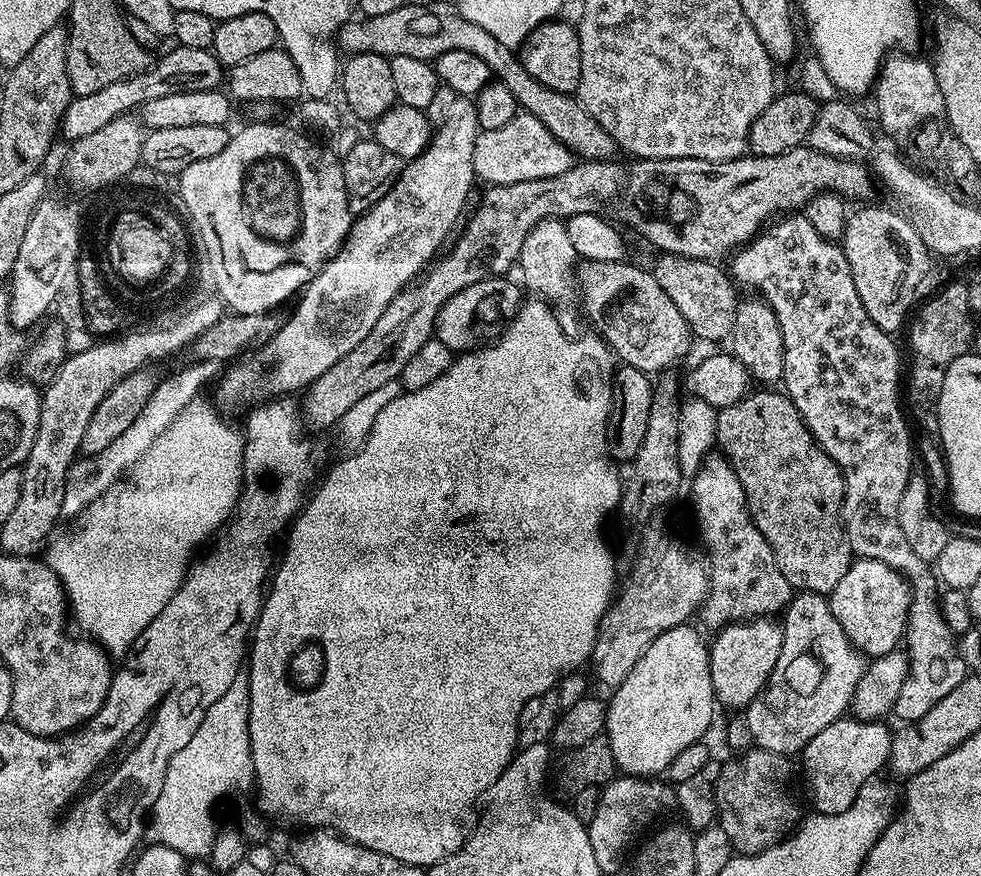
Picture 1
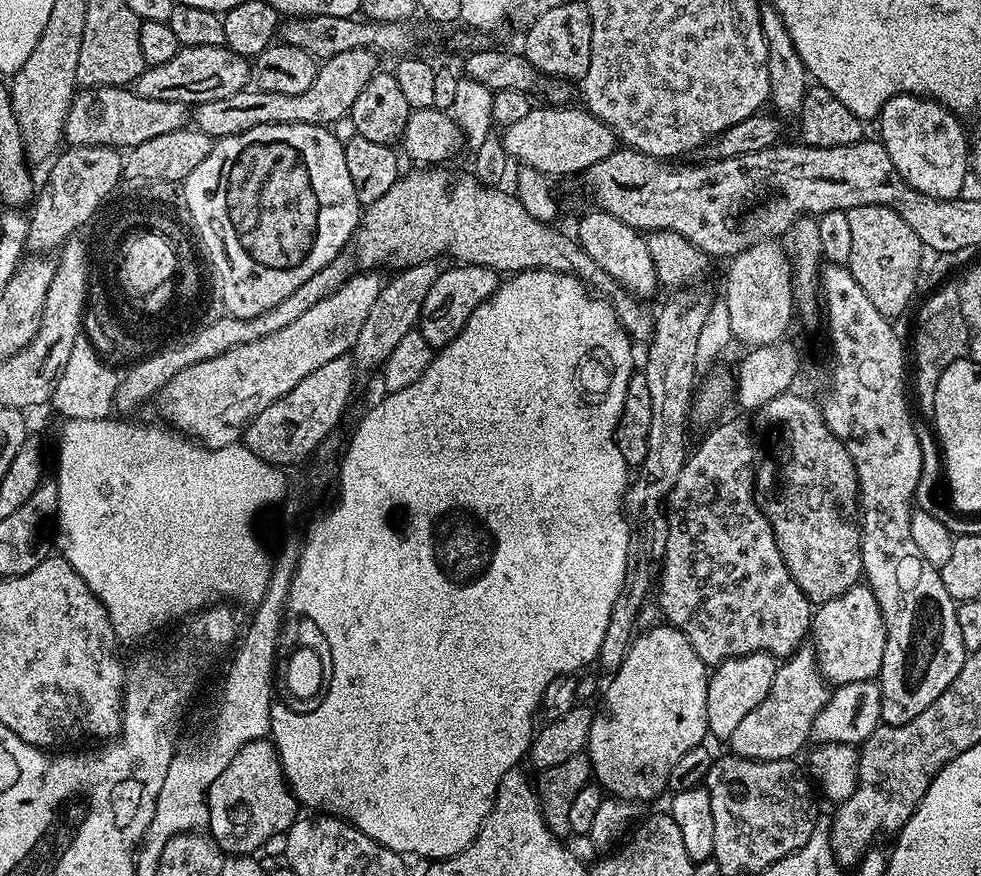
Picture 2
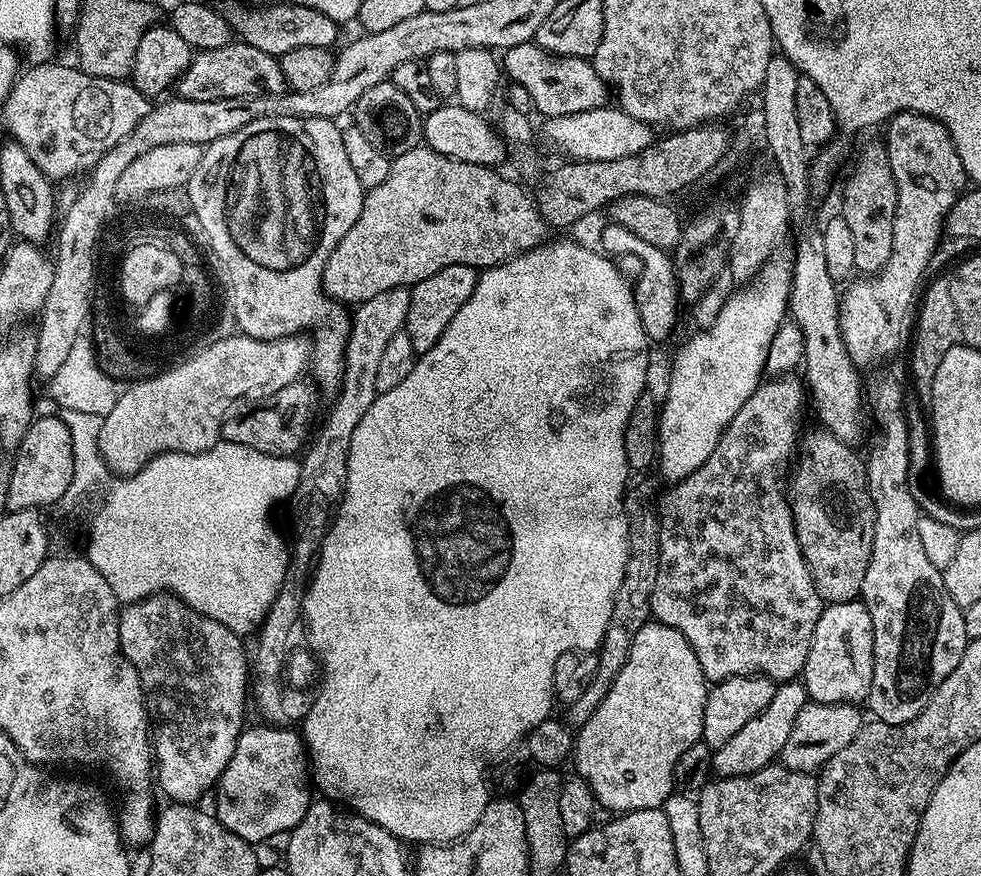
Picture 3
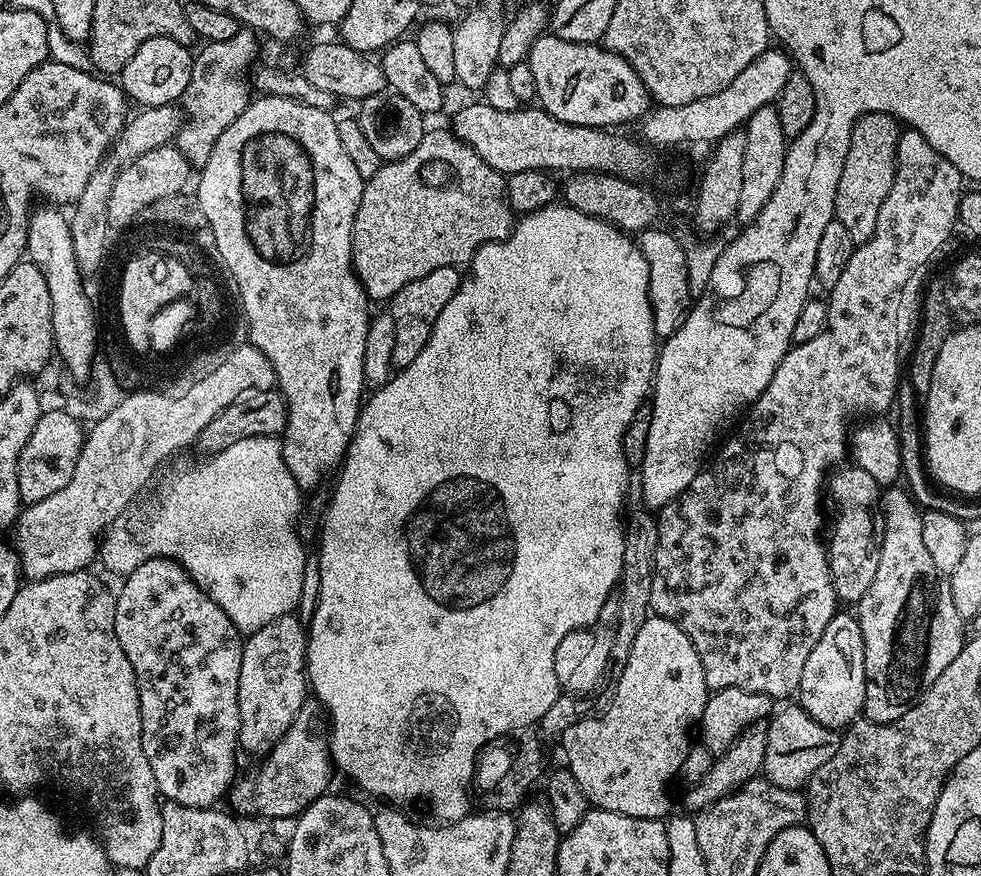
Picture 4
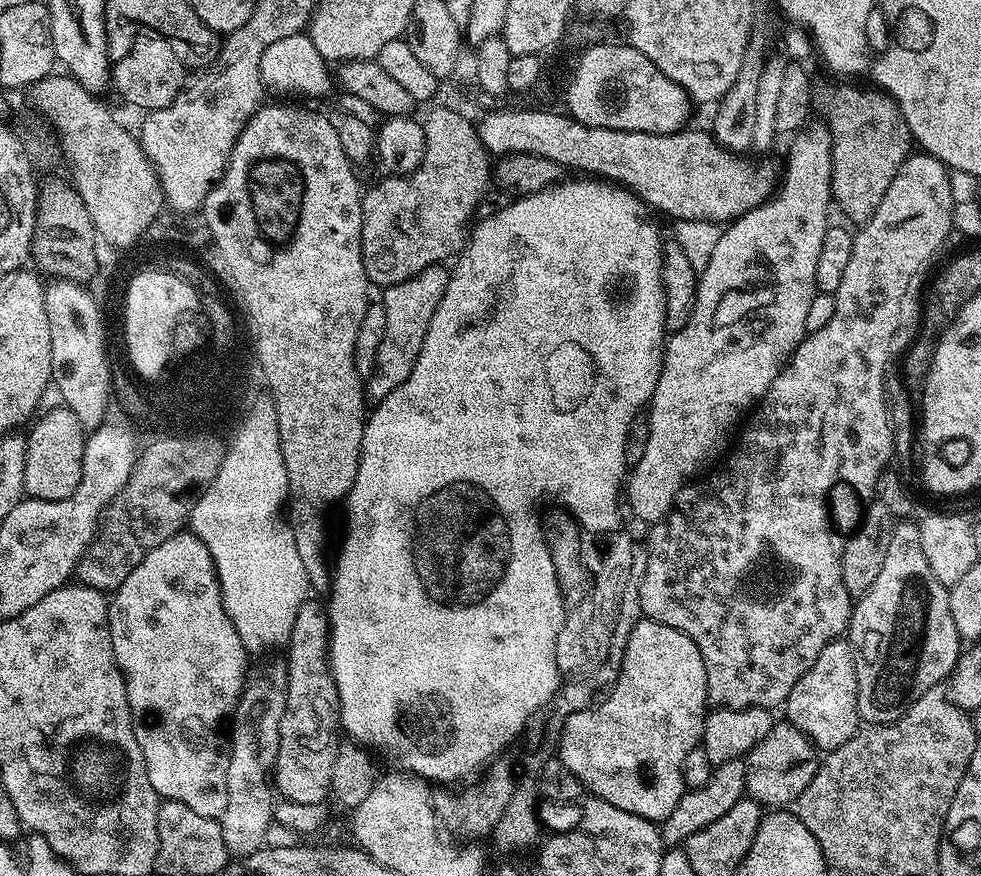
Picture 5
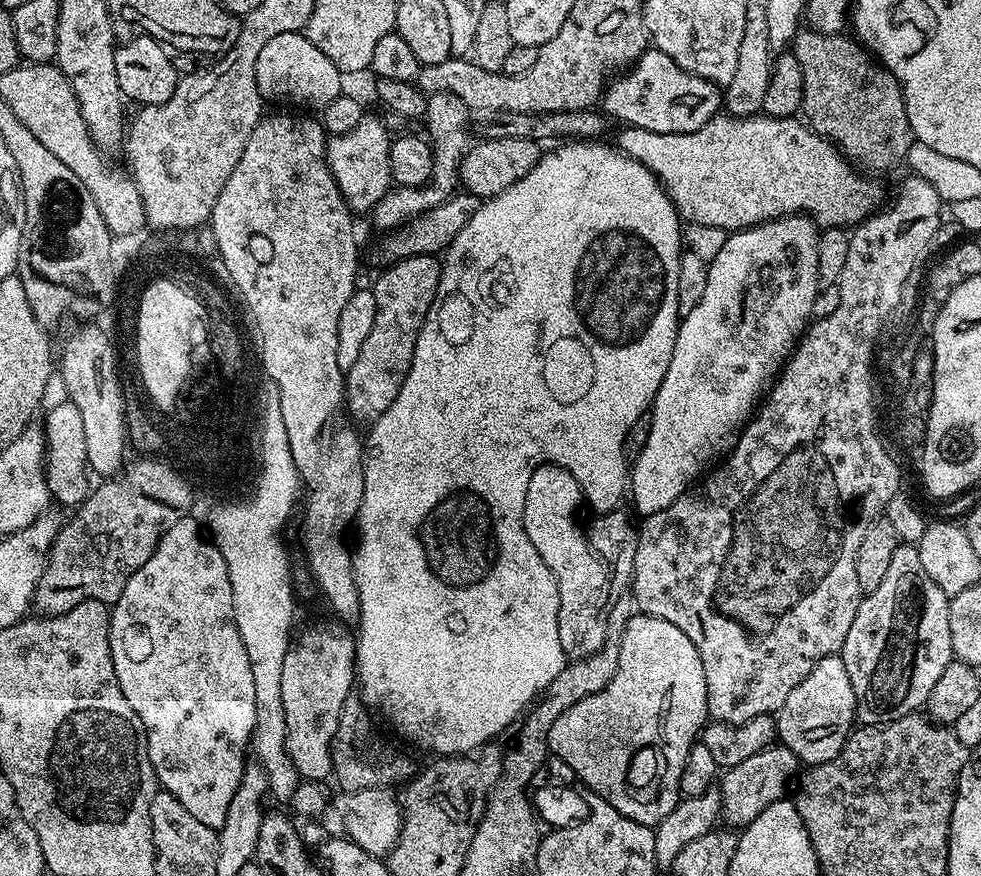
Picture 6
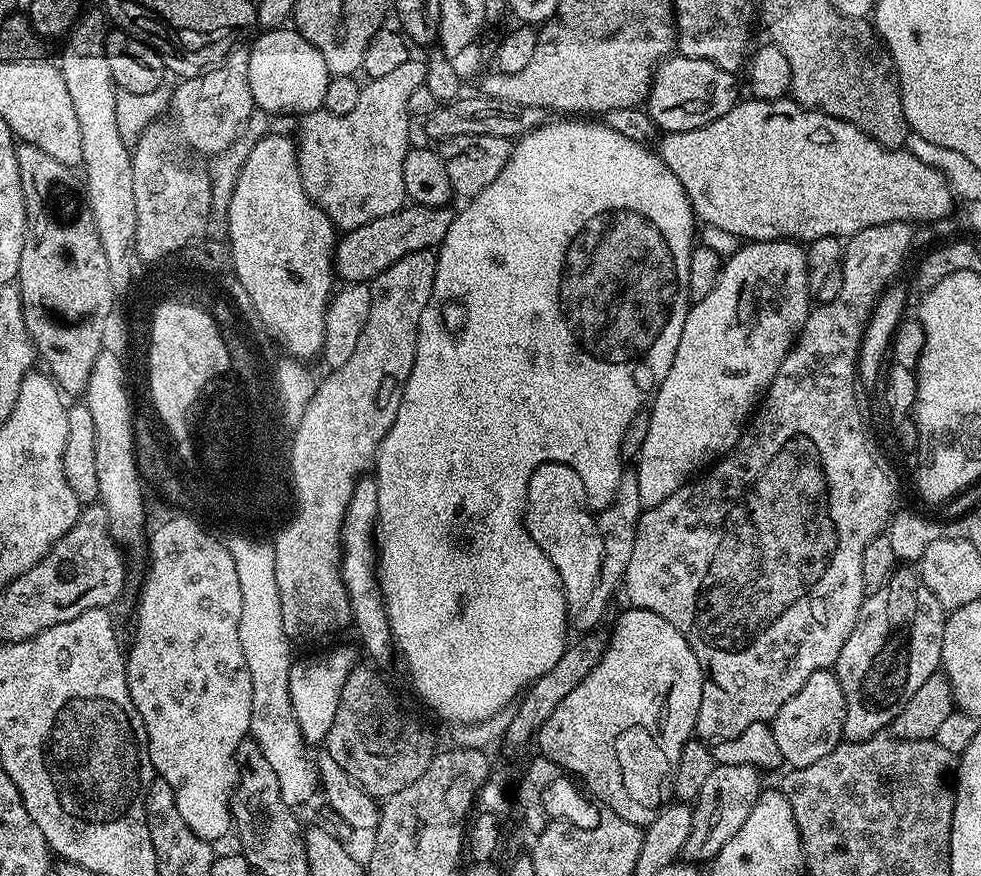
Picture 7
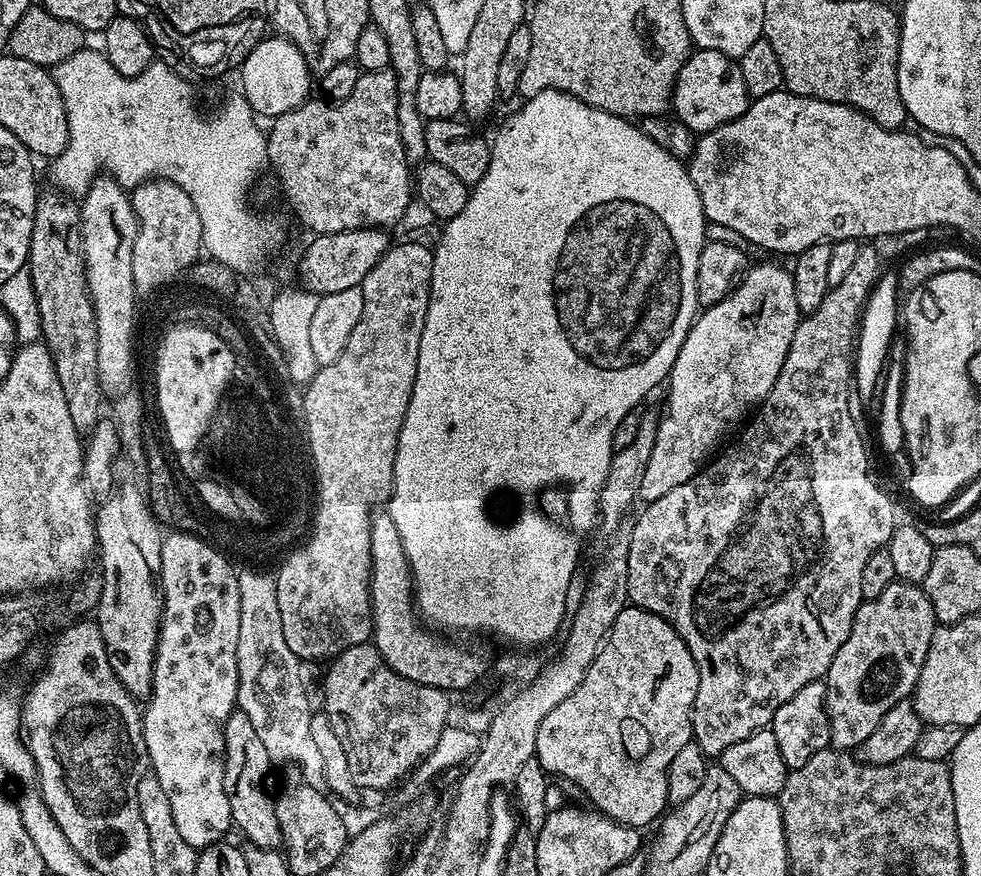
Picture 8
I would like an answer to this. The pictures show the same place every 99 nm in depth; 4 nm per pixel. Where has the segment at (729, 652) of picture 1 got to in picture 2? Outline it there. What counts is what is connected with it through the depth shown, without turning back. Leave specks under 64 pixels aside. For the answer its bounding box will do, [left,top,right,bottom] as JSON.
[706,652,778,742]

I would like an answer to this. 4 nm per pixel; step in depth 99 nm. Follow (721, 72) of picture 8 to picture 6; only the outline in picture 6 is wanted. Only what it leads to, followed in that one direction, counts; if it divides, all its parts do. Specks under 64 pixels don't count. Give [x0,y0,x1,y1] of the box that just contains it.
[602,46,722,134]

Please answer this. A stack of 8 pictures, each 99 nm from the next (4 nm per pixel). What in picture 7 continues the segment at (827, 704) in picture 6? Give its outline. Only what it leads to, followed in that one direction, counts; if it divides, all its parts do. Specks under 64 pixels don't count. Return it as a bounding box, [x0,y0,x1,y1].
[770,671,846,769]

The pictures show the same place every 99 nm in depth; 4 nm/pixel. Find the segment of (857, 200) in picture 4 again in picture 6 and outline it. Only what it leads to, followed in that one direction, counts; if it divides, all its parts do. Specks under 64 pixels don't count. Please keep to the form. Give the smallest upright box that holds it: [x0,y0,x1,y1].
[790,31,914,173]

